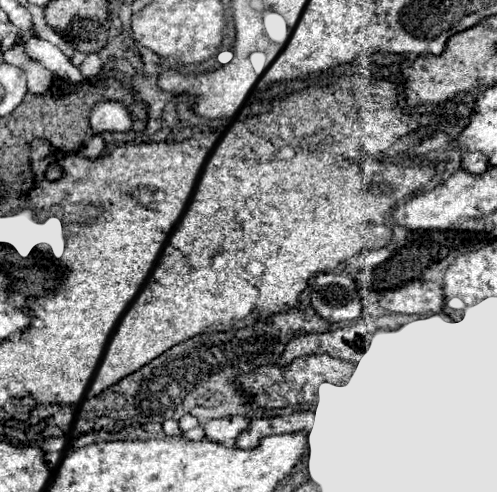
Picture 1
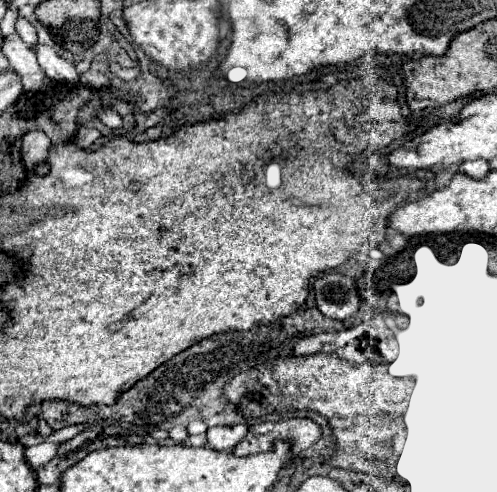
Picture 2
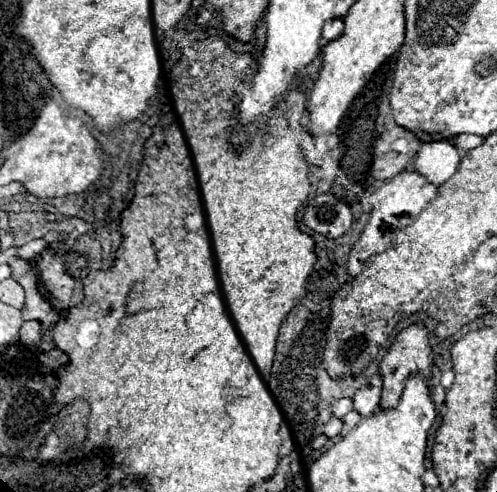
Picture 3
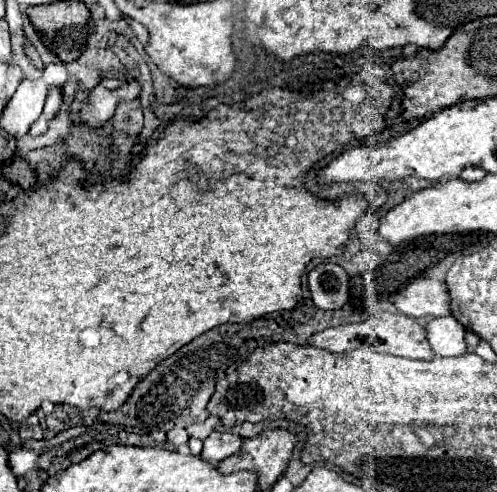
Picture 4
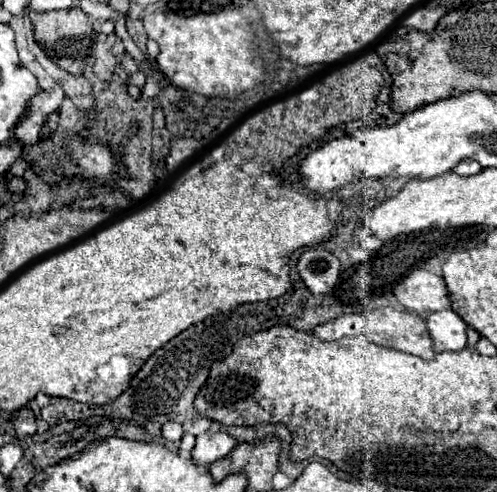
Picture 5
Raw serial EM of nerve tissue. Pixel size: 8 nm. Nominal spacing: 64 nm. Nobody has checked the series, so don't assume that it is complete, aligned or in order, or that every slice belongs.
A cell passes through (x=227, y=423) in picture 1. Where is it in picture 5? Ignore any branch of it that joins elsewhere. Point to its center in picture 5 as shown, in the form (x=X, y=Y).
(x=214, y=445)

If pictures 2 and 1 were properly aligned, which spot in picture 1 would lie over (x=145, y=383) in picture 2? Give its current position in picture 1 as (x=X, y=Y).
(x=135, y=378)

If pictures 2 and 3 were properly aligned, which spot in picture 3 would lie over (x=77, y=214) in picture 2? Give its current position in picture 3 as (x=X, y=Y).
(x=121, y=352)

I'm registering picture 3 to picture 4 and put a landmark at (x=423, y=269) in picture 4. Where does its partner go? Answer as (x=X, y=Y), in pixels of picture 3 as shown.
(x=371, y=132)

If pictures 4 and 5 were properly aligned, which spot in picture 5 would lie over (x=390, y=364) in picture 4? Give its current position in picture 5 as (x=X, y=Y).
(x=386, y=358)

